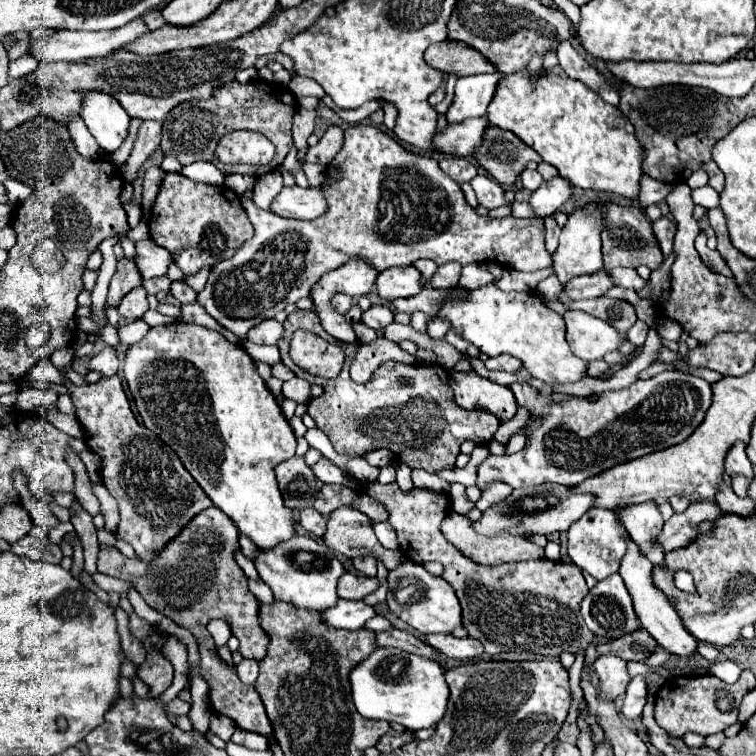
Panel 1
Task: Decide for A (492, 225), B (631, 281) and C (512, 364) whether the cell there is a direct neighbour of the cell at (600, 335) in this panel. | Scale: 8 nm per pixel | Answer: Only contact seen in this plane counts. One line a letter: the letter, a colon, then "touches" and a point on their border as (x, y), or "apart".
A: apart
B: apart
C: apart

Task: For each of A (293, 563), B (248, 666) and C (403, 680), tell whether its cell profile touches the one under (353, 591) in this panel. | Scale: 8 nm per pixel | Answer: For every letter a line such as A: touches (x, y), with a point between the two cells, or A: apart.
A: touches (337, 586)
B: apart
C: apart

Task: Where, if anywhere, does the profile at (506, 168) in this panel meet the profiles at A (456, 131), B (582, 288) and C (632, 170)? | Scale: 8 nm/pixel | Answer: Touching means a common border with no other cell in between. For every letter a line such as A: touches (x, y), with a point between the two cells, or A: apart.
A: touches (481, 140)
B: apart
C: touches (518, 138)

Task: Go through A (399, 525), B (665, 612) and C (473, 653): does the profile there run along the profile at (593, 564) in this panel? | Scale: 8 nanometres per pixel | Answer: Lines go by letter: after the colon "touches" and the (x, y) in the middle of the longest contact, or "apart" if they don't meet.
A: touches (577, 566)
B: touches (625, 541)
C: apart

